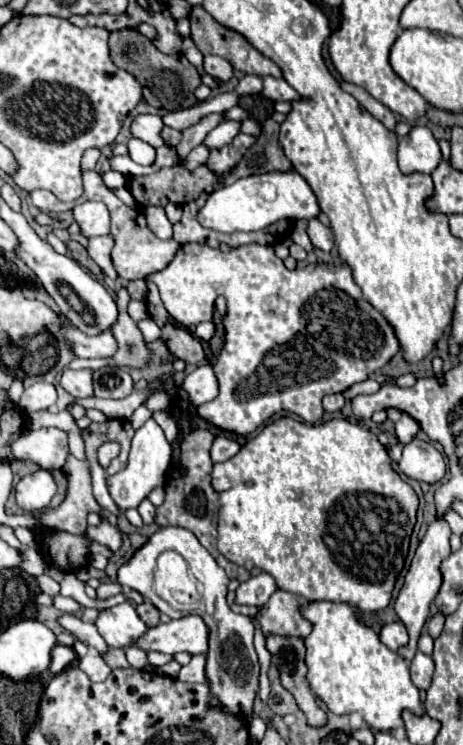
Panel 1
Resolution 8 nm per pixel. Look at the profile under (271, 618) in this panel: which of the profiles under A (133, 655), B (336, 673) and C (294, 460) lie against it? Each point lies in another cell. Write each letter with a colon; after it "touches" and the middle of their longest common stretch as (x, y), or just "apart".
A: apart
B: touches (305, 620)
C: touches (290, 592)

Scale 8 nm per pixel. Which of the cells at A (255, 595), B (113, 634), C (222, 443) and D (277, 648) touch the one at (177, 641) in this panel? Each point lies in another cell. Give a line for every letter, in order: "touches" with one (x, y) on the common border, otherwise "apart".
A: apart
B: touches (139, 636)
C: apart
D: apart

